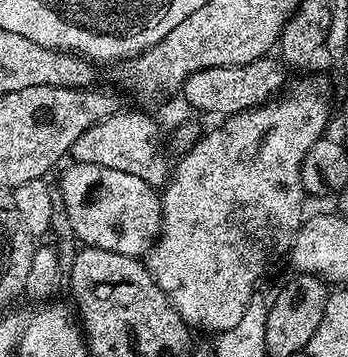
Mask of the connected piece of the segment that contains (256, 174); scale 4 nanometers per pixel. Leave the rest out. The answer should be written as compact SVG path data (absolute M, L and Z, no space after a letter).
M307 78L304 82L299 82L291 91L280 93L278 97L270 102L263 103L253 110L242 110L240 114L232 114L224 117L223 122L216 130L211 130L207 135L200 137L195 145L186 151L187 154L179 163L174 163L173 173L169 181L161 190L161 207L163 214L163 223L159 225L159 241L151 247L150 254L146 255L145 265L151 271L153 280L165 292L165 296L173 304L173 308L181 315L188 327L196 328L200 326L203 330L211 330L213 334L220 334L234 328L241 320L245 308L251 303L252 298L256 297L257 290L255 285L259 282L259 277L267 270L267 265L274 258L279 258L288 253L297 236L300 226L305 221L303 214L303 200L305 193L302 184L299 182L299 169L302 161L305 160L306 153L313 144L316 144L319 138L328 133L327 121L330 120L331 102L327 99L327 93L331 86L323 78Z

